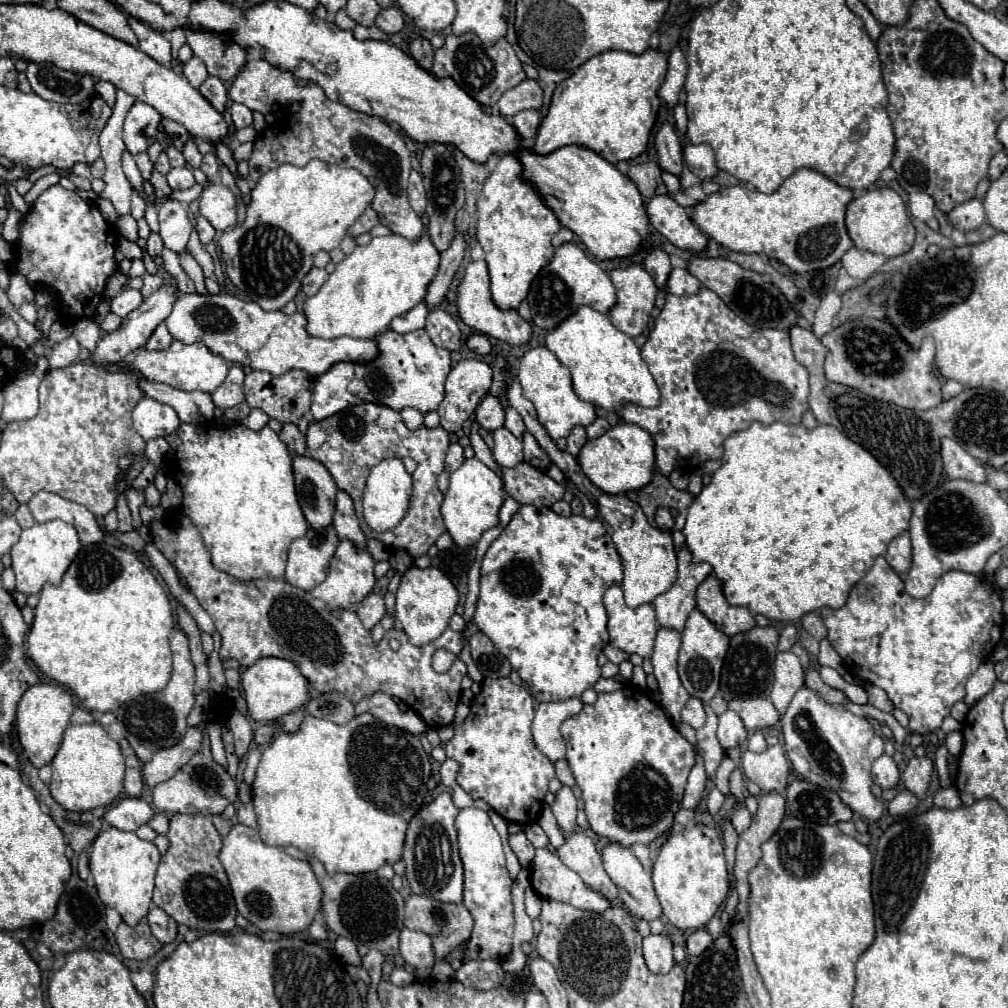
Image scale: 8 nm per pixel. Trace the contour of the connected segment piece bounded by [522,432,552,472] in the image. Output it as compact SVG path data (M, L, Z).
M524 432L524 434L522 434L522 446L524 446L524 460L526 460L528 464L536 466L538 470L546 472L552 462L550 462L550 458L548 458L548 454L540 448L540 444L536 442L536 438L532 438L532 434Z

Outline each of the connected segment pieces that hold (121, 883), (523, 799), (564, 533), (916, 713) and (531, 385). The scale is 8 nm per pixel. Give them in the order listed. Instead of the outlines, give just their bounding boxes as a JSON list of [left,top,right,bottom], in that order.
[[90,828,160,926],[446,678,554,826],[474,504,622,702],[820,556,1002,734],[516,346,596,442]]

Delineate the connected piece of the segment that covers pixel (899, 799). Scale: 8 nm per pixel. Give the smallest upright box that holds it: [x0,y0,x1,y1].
[888,790,918,816]

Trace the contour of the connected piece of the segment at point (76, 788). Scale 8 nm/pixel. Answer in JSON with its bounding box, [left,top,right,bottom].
[52,722,124,812]

